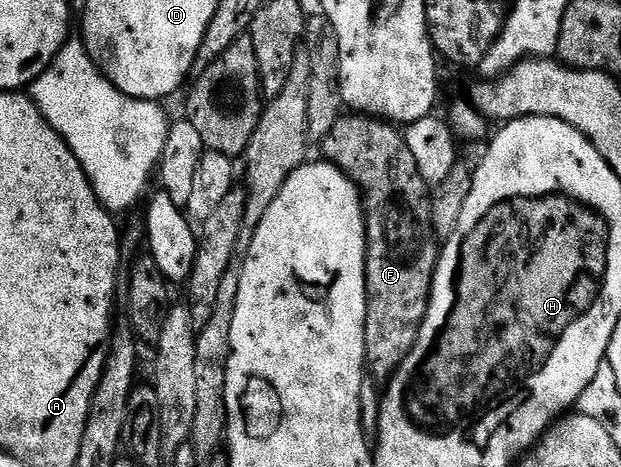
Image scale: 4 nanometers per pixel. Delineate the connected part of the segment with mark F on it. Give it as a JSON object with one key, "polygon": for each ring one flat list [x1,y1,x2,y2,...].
{"polygon":[[342,115,334,123,334,131,322,142,323,160,337,165,356,186,364,203,364,222,368,236,366,251,366,369,386,383,412,351,418,331,428,310,436,260,440,258,441,242,432,226,432,199,429,185,423,181,413,152,407,146,403,132,395,124,367,115]]}

